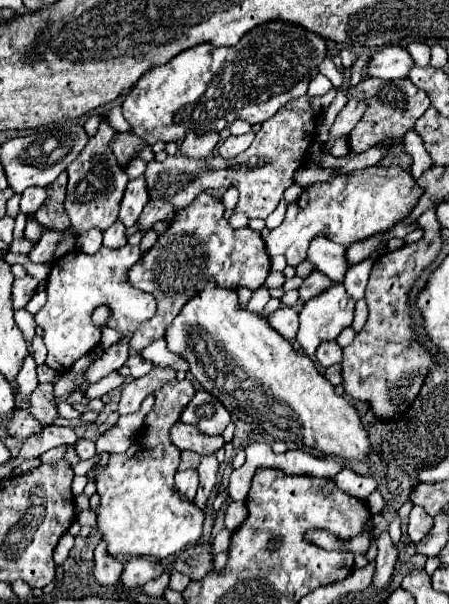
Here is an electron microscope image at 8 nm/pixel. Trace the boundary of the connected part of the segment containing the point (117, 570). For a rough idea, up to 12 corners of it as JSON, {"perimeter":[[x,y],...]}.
{"perimeter":[[105,542],[95,548],[95,580],[101,586],[119,582],[123,564],[107,556]]}

